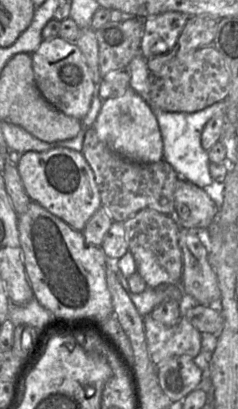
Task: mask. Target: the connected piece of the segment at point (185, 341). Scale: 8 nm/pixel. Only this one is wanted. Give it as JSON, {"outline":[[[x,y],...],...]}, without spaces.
{"outline":[[[150,314],[143,316],[148,353],[157,365],[163,360],[188,356],[196,358],[202,349],[202,334],[186,317],[173,326],[156,321]]]}

